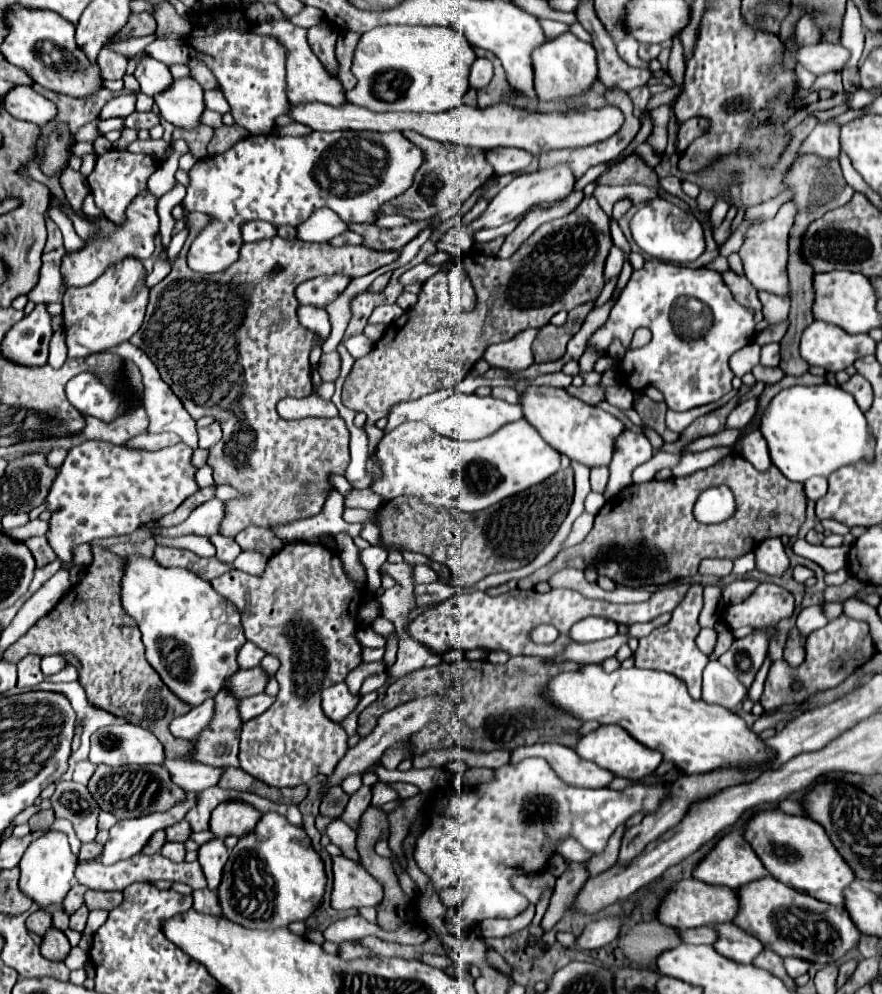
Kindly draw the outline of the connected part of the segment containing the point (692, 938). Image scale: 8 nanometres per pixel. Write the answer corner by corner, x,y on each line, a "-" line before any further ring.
695,928
695,930
681,930
679,932
683,942
687,944
715,944
717,942
717,934
715,928

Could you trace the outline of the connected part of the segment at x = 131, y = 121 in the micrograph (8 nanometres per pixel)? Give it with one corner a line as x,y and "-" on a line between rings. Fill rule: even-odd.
133,112
131,116
125,118
125,126
127,128
135,128
135,130
149,130
153,126
159,124
159,116
155,112

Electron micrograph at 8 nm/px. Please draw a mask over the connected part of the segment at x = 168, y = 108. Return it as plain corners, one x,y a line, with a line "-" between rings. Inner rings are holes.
181,78
171,84
163,96
155,96
155,104
161,110
161,116
177,128
193,130
201,126
205,108
203,88
193,78

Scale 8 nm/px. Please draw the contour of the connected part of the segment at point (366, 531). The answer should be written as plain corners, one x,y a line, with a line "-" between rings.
371,522
363,524
363,530
361,530
361,538
369,540
373,546
381,546
381,544
379,544
379,528
377,528
375,524
371,524

